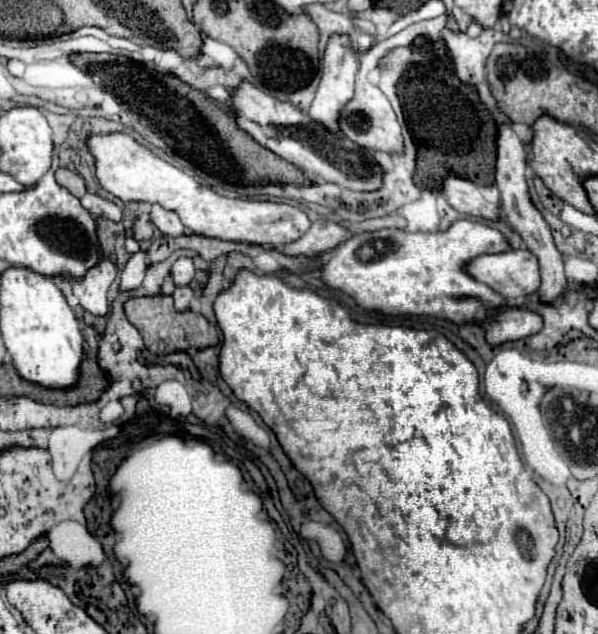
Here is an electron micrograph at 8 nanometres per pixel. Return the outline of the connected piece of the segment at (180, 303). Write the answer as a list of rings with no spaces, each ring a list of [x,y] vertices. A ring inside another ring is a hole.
[[[177,286],[173,292],[173,300],[175,300],[175,308],[177,310],[187,310],[191,300],[193,300],[193,292],[189,286]]]

